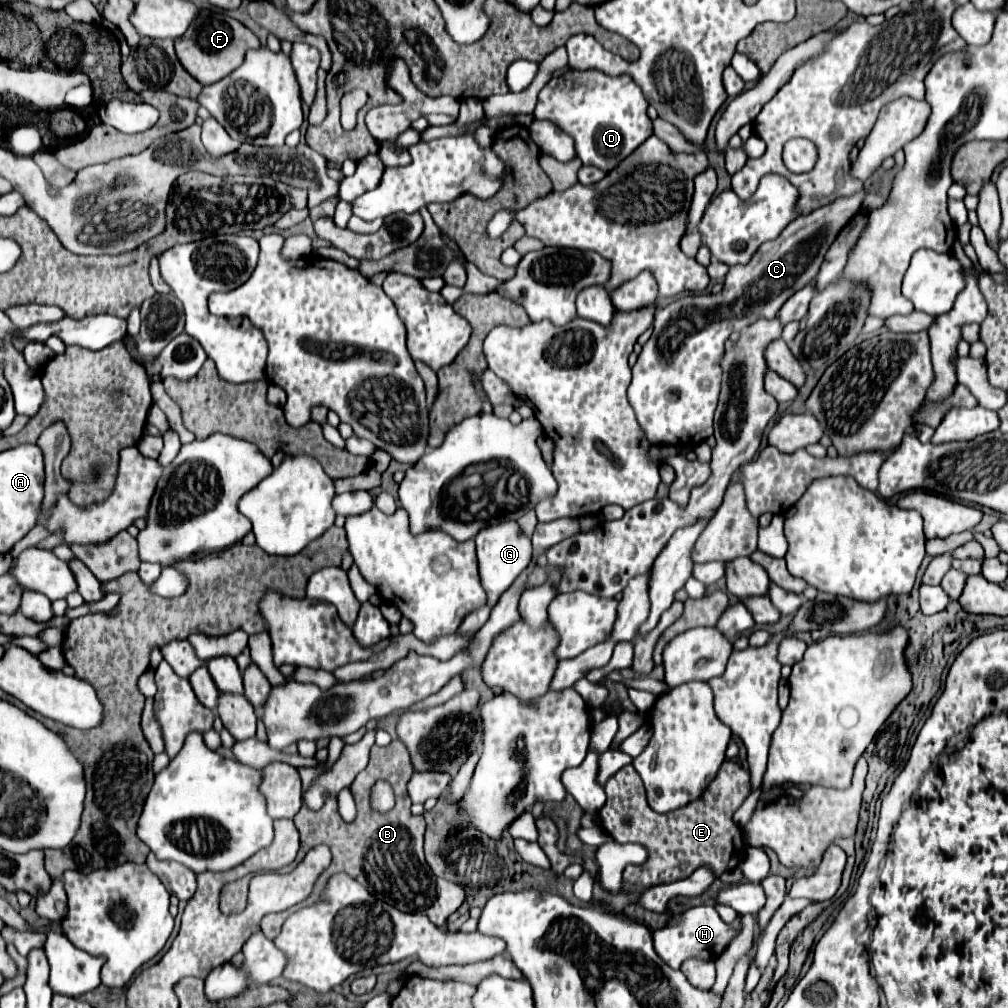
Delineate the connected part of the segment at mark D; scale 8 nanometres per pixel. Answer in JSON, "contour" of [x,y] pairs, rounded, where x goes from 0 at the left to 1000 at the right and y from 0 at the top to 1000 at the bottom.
{"contour":[[[565,69],[558,77],[548,77],[538,87],[530,115],[536,119],[546,119],[556,129],[565,133],[571,141],[571,155],[577,163],[605,171],[647,135],[649,125],[641,109],[643,101],[625,75],[605,77],[591,69]]]}

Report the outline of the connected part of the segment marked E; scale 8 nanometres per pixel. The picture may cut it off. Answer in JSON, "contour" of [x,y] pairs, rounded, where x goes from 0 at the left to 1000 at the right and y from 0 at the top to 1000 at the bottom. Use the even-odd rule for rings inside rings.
{"contour":[[[720,754],[710,772],[698,784],[698,788],[685,796],[681,802],[673,802],[663,808],[649,806],[641,796],[641,786],[633,766],[623,758],[611,766],[601,776],[601,798],[593,806],[593,817],[607,827],[615,837],[635,835],[643,841],[643,855],[639,859],[621,859],[619,873],[635,879],[665,877],[677,871],[683,871],[690,861],[704,859],[710,869],[716,865],[728,863],[738,849],[738,827],[730,819],[726,808],[736,800],[736,796],[746,788],[744,766],[734,758]],[[625,810],[625,817],[619,817],[619,812]]]}

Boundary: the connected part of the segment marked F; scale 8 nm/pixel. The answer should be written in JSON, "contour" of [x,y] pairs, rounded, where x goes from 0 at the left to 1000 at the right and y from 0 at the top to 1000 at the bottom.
{"contour":[[[200,10],[188,28],[179,38],[175,38],[177,60],[188,71],[188,75],[192,75],[202,85],[212,83],[232,71],[248,48],[258,48],[258,40],[236,20],[214,10]]]}

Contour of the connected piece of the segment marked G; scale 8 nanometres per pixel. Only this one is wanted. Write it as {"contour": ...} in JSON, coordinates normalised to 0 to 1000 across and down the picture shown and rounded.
{"contour":[[[498,518],[498,520],[490,520],[488,524],[480,524],[472,532],[472,546],[474,546],[474,560],[476,560],[476,575],[478,575],[478,581],[482,585],[482,599],[476,601],[474,605],[466,607],[460,613],[460,617],[454,623],[456,629],[472,627],[480,621],[480,617],[484,615],[486,605],[490,603],[494,593],[510,579],[510,575],[526,562],[526,556],[528,556],[526,534],[516,528],[512,518]]]}

